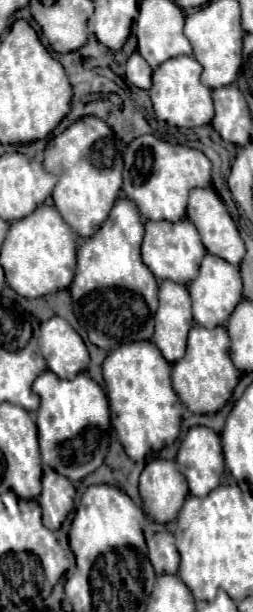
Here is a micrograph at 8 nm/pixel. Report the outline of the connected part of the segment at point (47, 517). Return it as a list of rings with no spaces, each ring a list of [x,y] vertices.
[[[44,468],[42,476],[42,494],[38,502],[44,512],[44,526],[50,530],[58,530],[68,512],[74,506],[74,486],[62,474],[56,474],[52,468]]]

